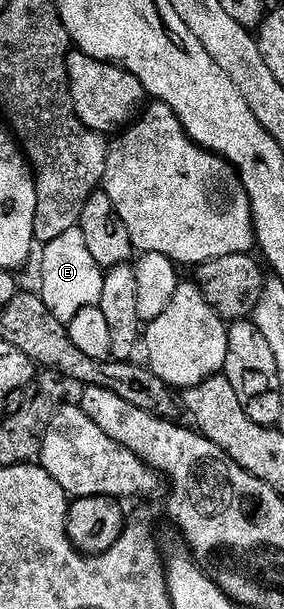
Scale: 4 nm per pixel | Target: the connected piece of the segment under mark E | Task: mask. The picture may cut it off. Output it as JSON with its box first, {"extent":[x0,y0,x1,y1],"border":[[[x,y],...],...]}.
{"extent":[39,227,106,323],"border":[[[80,227],[71,231],[63,231],[59,239],[44,242],[41,253],[41,289],[39,295],[43,303],[47,303],[47,311],[55,315],[55,319],[68,323],[92,305],[100,306],[103,295],[103,279],[106,270],[95,263],[91,250],[87,248],[87,239],[83,239]]]}

